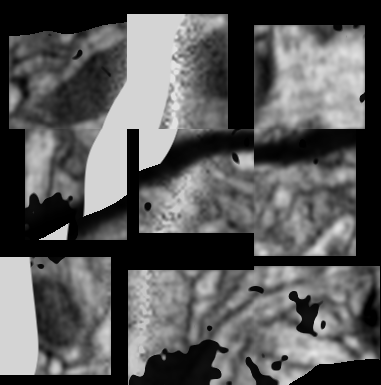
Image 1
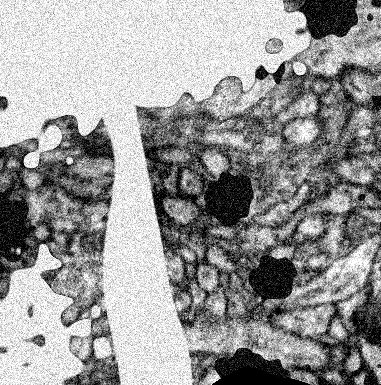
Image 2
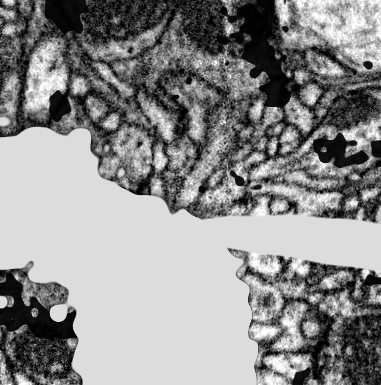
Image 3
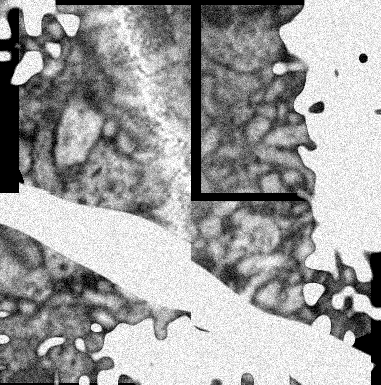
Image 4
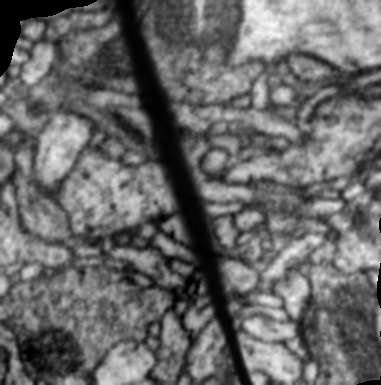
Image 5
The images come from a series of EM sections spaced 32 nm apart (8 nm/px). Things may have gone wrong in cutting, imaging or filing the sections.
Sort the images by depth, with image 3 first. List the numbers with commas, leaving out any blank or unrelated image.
3, 4, 5, 1, 2

